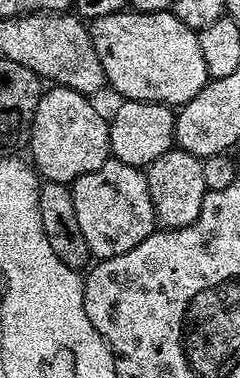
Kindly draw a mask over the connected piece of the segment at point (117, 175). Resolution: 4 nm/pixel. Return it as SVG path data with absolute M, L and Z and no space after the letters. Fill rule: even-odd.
M110 160L103 164L103 168L95 168L95 172L87 172L87 176L76 178L71 183L71 189L75 200L75 217L79 219L83 240L87 240L87 248L94 259L131 252L131 248L147 240L157 226L144 169Z

